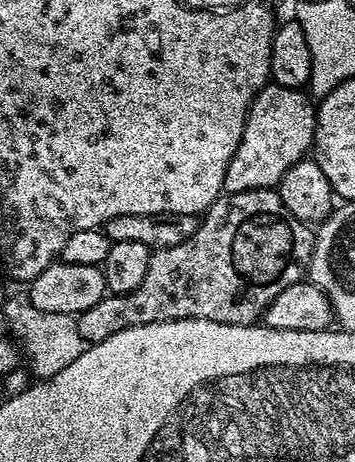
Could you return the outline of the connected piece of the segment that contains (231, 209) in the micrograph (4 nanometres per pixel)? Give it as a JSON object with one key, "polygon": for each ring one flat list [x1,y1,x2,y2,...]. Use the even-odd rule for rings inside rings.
{"polygon":[[276,190,222,193,200,216,195,233,171,249,153,251,149,257,143,285,126,295,106,294,91,309,76,316,79,333,86,344,102,343,123,329,135,325,166,323,172,319,206,319,244,327,256,324,266,309,287,289,287,285,302,282,309,258,313,256,315,231,310,224,301,223,290,215]]}

